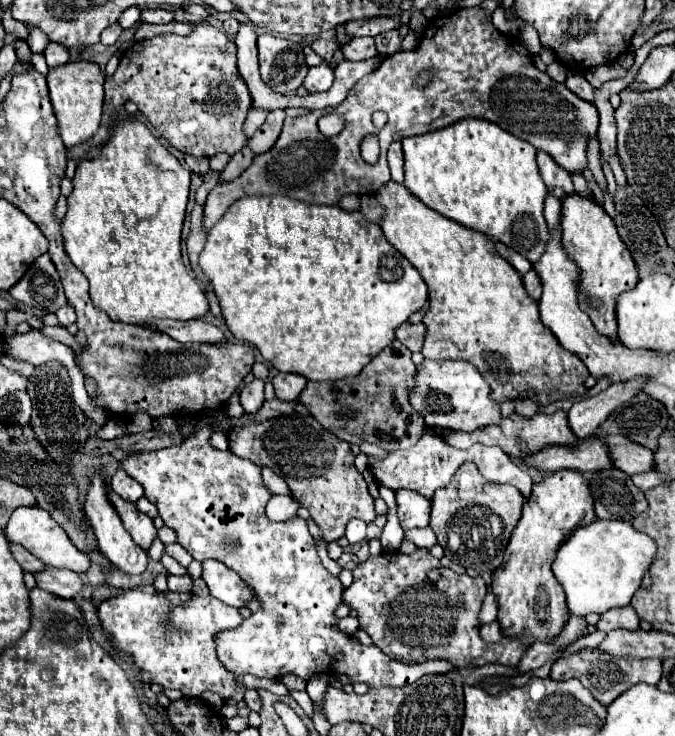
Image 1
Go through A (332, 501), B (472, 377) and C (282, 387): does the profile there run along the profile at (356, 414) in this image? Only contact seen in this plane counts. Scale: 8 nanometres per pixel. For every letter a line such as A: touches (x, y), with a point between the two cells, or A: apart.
A: touches (329, 430)
B: touches (411, 404)
C: touches (302, 391)

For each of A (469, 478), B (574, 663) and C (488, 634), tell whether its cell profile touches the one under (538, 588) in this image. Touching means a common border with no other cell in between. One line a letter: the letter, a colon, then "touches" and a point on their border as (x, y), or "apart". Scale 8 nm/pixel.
A: touches (510, 535)
B: apart
C: touches (500, 627)

